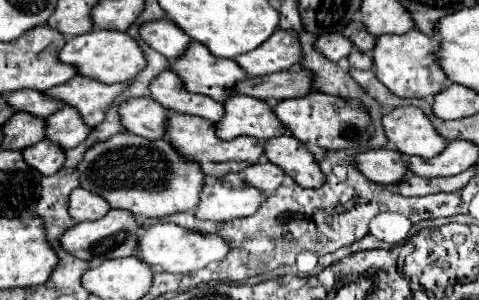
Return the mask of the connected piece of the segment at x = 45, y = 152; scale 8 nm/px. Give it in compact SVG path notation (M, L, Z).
M44 140L24 148L22 156L24 156L24 162L34 170L38 170L42 176L56 174L56 170L60 170L64 162L64 150L56 150L56 146Z

